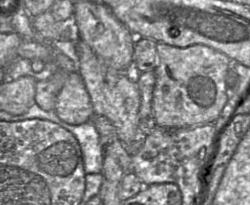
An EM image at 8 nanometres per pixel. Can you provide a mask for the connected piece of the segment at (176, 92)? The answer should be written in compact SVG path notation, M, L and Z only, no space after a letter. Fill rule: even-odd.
M157 43L157 66L152 97L156 125L187 128L214 123L228 101L226 74L231 60L225 54L202 44L179 48Z

